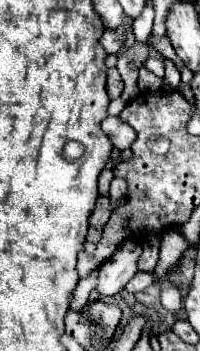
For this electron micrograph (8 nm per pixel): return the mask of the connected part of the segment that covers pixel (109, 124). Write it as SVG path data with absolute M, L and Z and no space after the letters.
M106 117L102 121L102 131L110 137L112 145L116 145L120 151L130 147L136 137L136 131L132 131L132 127L124 123L120 117Z

